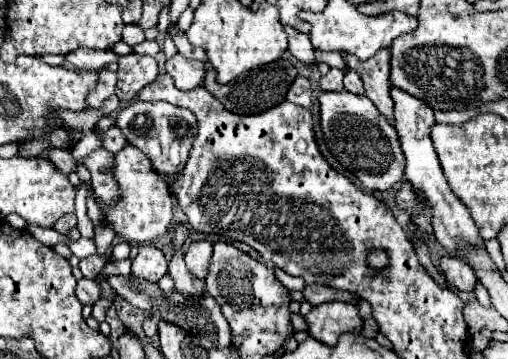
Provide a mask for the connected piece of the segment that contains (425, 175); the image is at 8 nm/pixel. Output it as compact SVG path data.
M392 88L390 94L392 94L392 100L394 100L394 126L396 126L400 142L402 142L402 152L406 156L406 172L404 172L404 176L432 204L432 208L434 208L432 224L434 224L436 240L448 250L450 256L456 256L456 258L468 262L468 256L466 256L464 250L466 248L484 248L486 242L480 236L480 232L478 232L468 208L464 208L464 204L460 204L460 200L448 188L448 182L446 182L446 178L442 174L438 156L436 156L432 140L430 140L430 128L434 126L434 114L428 108L428 104L408 96L406 92L400 92L400 90Z

